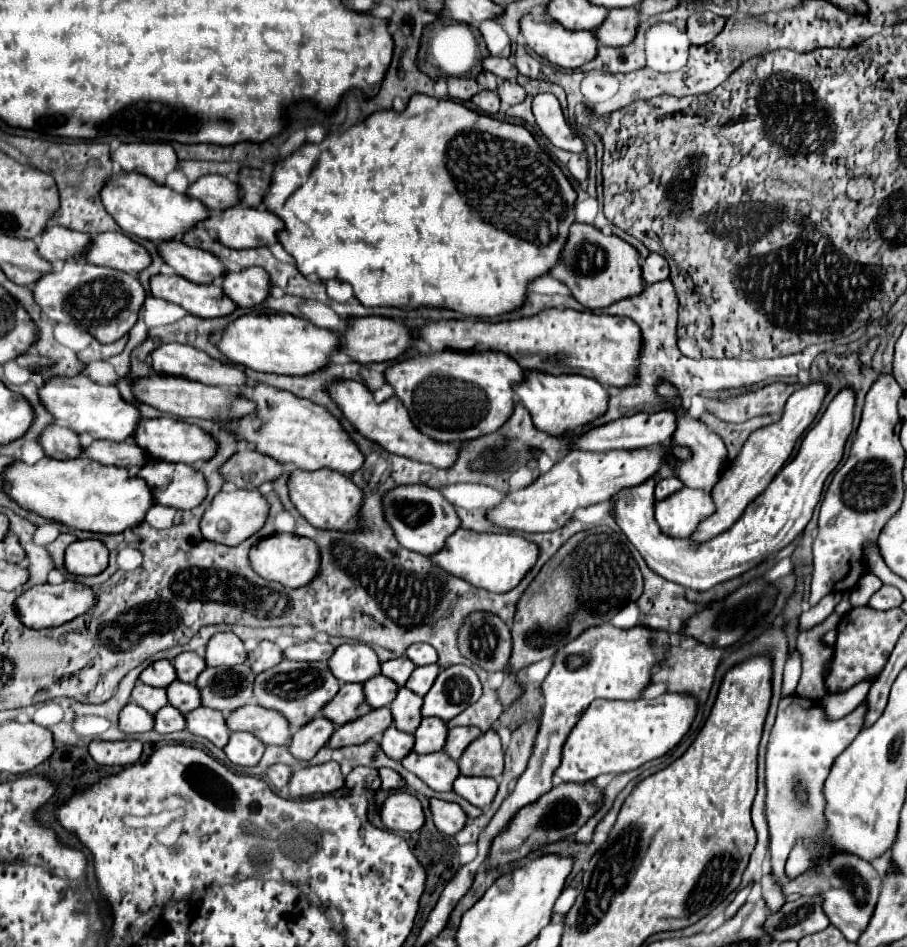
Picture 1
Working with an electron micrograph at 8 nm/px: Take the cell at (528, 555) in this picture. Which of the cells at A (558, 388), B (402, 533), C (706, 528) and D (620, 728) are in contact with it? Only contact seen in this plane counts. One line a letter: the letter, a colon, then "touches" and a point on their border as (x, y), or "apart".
A: apart
B: touches (445, 543)
C: apart
D: apart

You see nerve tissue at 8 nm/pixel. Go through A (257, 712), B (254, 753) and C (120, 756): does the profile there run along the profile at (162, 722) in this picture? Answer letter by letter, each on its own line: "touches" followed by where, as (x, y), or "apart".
A: apart
B: apart
C: apart

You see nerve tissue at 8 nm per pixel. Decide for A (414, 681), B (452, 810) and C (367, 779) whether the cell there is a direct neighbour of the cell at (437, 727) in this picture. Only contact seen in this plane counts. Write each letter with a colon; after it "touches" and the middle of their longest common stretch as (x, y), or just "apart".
A: apart
B: apart
C: apart

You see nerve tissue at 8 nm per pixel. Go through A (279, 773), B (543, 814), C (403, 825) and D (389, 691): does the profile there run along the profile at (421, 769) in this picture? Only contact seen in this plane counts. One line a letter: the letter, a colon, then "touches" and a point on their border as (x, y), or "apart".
A: apart
B: apart
C: apart
D: apart

